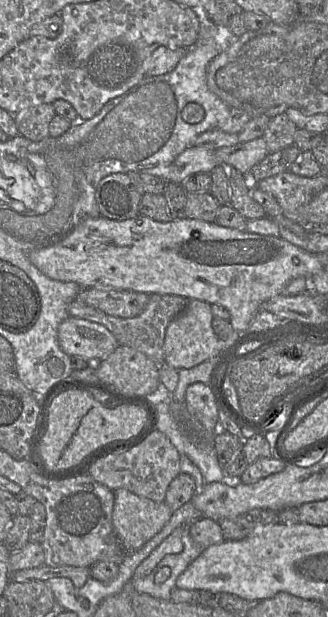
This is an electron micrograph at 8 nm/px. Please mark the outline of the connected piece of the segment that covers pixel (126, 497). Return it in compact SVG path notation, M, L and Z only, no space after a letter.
M125 488L113 491L113 529L124 551L134 552L167 524L173 511L165 501L156 502Z

